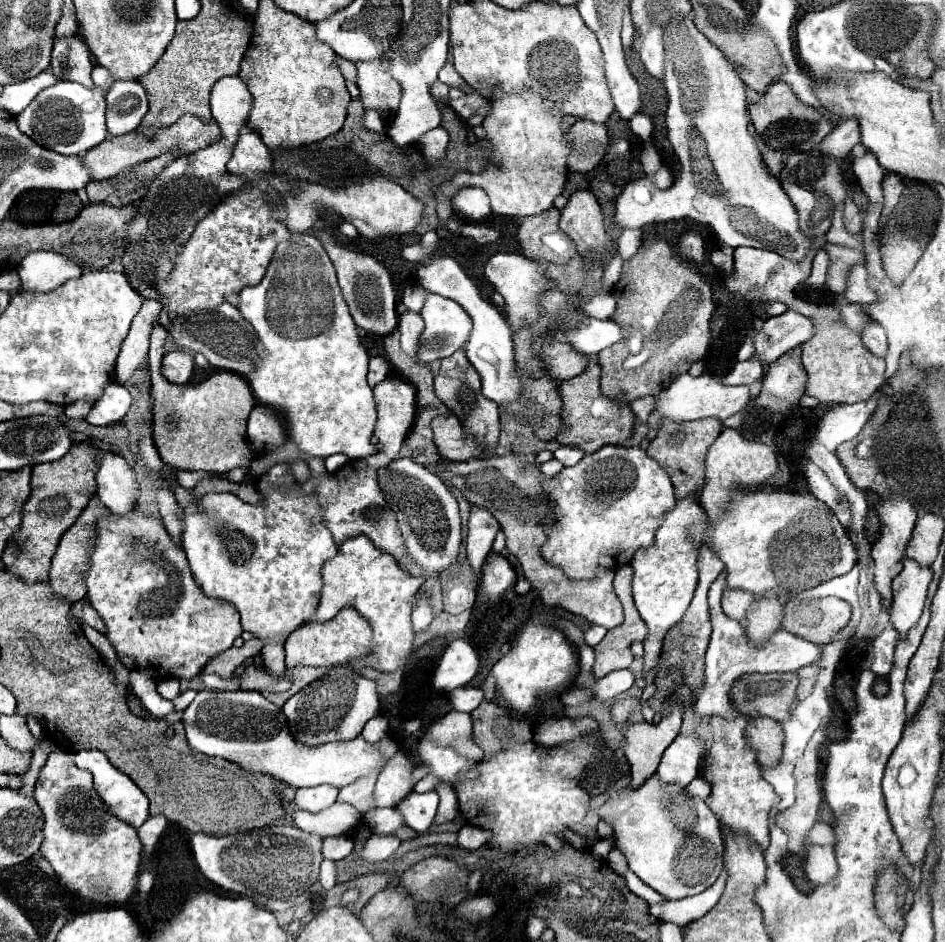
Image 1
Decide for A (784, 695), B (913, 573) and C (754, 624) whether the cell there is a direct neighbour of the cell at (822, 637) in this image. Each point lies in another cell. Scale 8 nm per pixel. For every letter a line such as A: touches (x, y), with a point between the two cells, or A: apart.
A: apart
B: apart
C: touches (783, 614)

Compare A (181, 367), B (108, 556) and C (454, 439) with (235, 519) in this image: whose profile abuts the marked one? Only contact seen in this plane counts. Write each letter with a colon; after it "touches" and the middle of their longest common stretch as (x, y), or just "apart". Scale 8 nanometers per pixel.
A: apart
B: touches (205, 593)
C: apart

